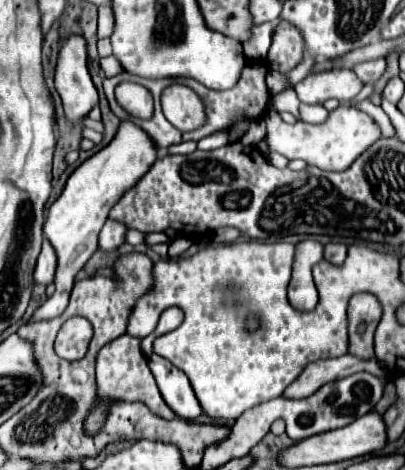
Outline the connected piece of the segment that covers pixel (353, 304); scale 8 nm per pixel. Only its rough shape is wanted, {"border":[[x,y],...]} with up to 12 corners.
{"border":[[374,294],[348,304],[348,354],[374,356],[374,330],[382,318]]}

